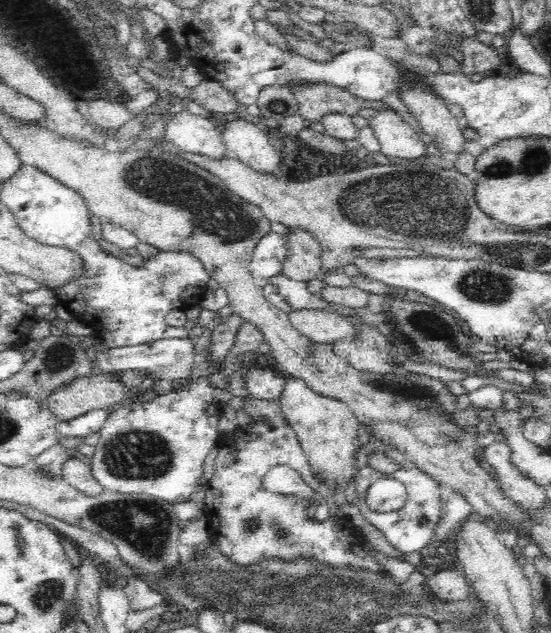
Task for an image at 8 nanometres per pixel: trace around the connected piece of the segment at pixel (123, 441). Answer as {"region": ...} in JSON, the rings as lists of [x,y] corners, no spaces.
{"region":[[[198,377],[191,379],[178,392],[169,391],[147,402],[135,402],[110,412],[99,432],[100,440],[90,463],[95,480],[105,490],[123,494],[143,493],[173,504],[189,501],[189,496],[199,489],[205,459],[214,454],[222,438],[217,429],[221,406],[215,402],[214,390],[208,378]]]}

